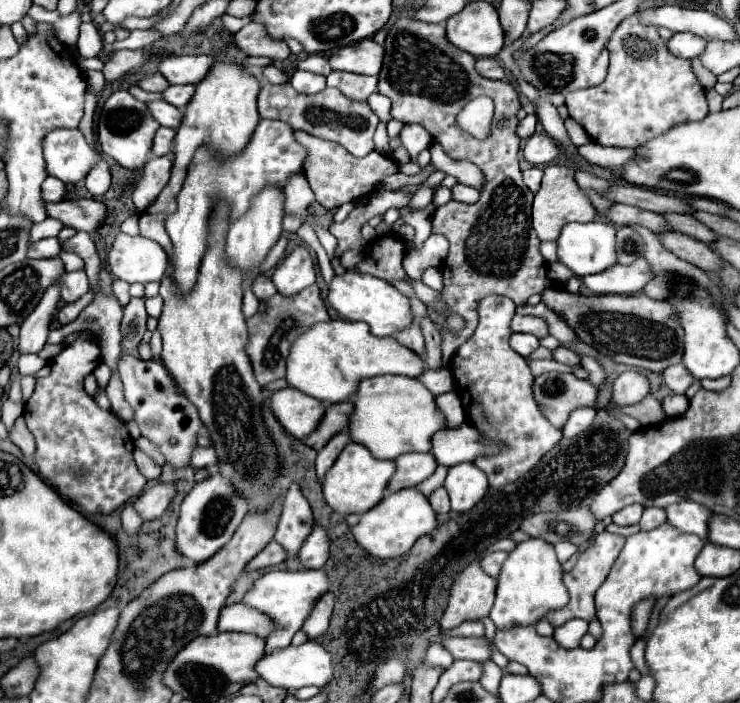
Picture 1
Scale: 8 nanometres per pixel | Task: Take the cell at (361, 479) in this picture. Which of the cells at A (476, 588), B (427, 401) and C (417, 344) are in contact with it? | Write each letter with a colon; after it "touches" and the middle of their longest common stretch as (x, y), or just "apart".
A: apart
B: touches (370, 451)
C: apart

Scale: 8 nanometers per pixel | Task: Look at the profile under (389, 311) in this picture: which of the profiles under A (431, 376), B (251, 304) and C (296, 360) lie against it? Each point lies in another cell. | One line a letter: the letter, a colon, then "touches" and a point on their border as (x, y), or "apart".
A: apart
B: apart
C: touches (368, 328)

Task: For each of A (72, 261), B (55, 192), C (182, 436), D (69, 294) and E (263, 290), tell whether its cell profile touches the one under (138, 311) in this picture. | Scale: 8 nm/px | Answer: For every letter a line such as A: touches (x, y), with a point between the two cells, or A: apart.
A: apart
B: apart
C: touches (129, 353)
D: apart
E: apart

